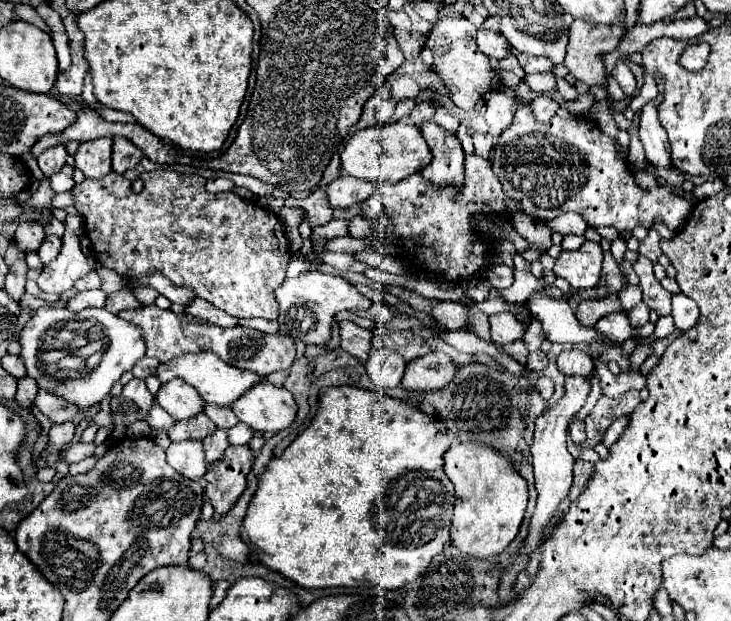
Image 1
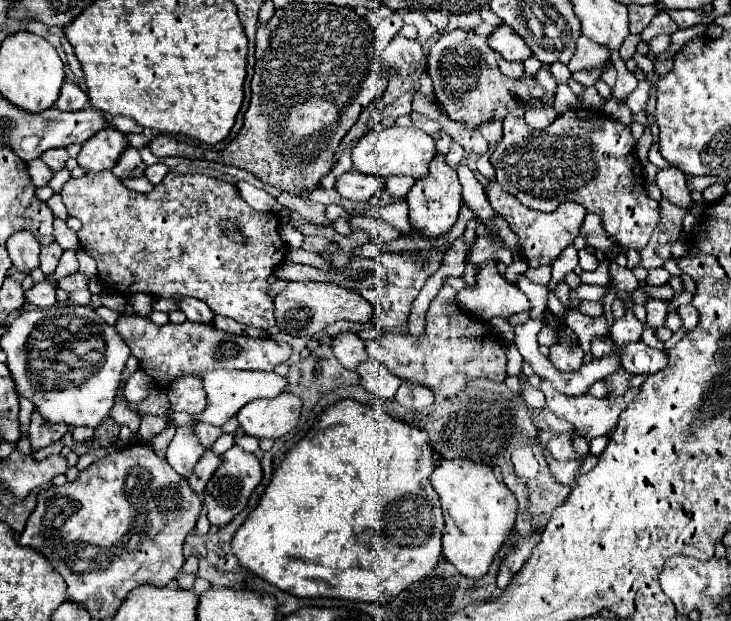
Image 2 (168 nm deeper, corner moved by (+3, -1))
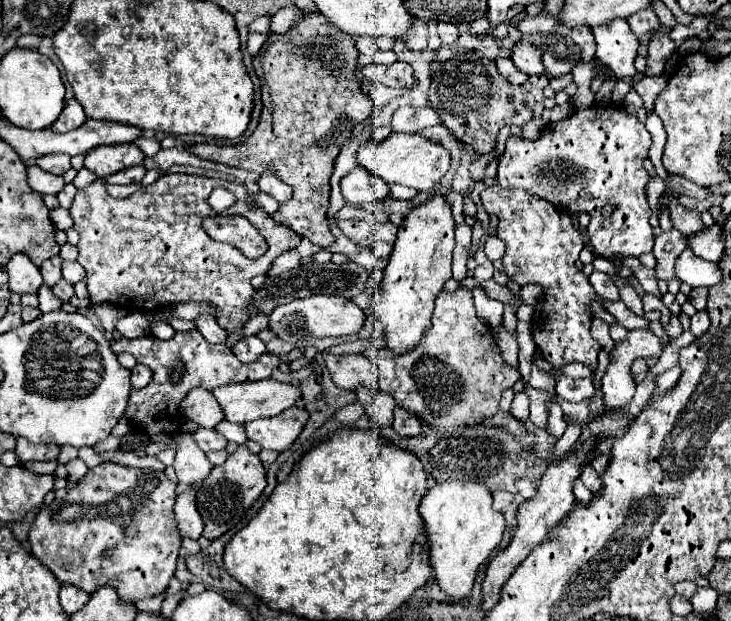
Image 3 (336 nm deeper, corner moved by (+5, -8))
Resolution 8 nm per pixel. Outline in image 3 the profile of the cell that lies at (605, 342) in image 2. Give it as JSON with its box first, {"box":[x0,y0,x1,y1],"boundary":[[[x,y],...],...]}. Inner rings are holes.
{"box":[481,185,625,369],"boundary":[[[499,185],[487,187],[481,193],[483,207],[487,213],[499,219],[495,227],[495,235],[505,241],[507,249],[503,255],[503,269],[511,281],[519,287],[527,283],[539,285],[543,291],[535,305],[531,333],[533,341],[551,365],[565,365],[573,362],[585,363],[589,369],[595,369],[601,345],[591,339],[591,303],[601,301],[605,311],[613,315],[621,315],[619,309],[625,309],[621,301],[605,301],[593,291],[589,279],[575,267],[579,253],[583,249],[583,239],[579,231],[573,227],[571,217],[567,213],[557,211],[549,201],[529,195],[523,189],[503,189]]]}

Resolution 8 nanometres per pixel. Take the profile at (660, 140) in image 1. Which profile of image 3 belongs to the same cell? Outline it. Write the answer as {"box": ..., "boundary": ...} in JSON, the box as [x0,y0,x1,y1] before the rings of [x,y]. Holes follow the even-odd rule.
{"box":[671,201,705,237],"boundary":[[[677,201],[671,203],[671,221],[673,221],[673,227],[679,229],[687,237],[697,235],[699,231],[705,229],[705,225],[701,221],[701,215],[695,213],[695,211],[687,211],[687,209],[679,207]]]}

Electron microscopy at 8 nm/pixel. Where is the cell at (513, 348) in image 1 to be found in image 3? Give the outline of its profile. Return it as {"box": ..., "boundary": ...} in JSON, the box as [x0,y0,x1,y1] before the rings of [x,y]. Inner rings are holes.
{"box":[373,285,521,431],"boundary":[[[459,285],[459,289],[455,293],[441,293],[435,299],[431,327],[425,333],[425,339],[421,339],[421,343],[413,351],[397,357],[397,359],[393,359],[393,355],[389,355],[389,351],[377,351],[373,361],[379,371],[379,389],[383,393],[389,393],[397,401],[397,407],[407,409],[409,413],[417,415],[425,425],[429,425],[437,431],[479,425],[483,419],[493,417],[497,413],[503,389],[513,387],[521,379],[519,369],[509,367],[503,361],[491,328],[485,323],[481,323],[479,317],[475,315],[473,293],[465,285]]]}

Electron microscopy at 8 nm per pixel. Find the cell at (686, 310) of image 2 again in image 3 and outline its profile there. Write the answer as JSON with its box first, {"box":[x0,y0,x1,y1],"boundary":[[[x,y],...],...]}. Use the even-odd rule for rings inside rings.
{"box":[691,311,711,337],"boundary":[[[699,311],[699,313],[695,313],[695,315],[691,317],[691,333],[693,333],[695,337],[701,337],[701,335],[709,329],[709,325],[711,325],[711,321],[709,321],[707,311]]]}

